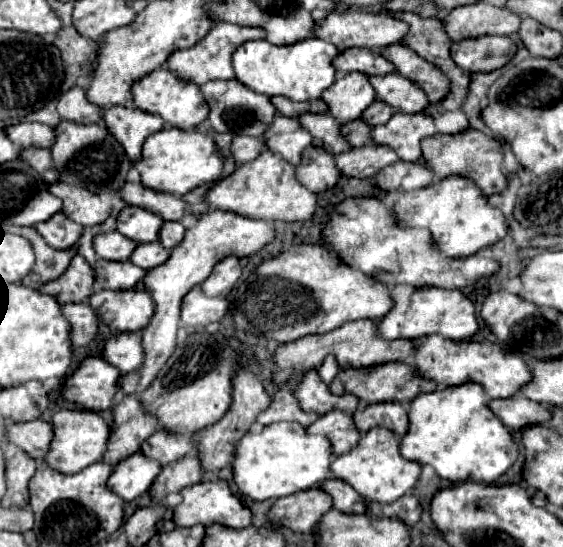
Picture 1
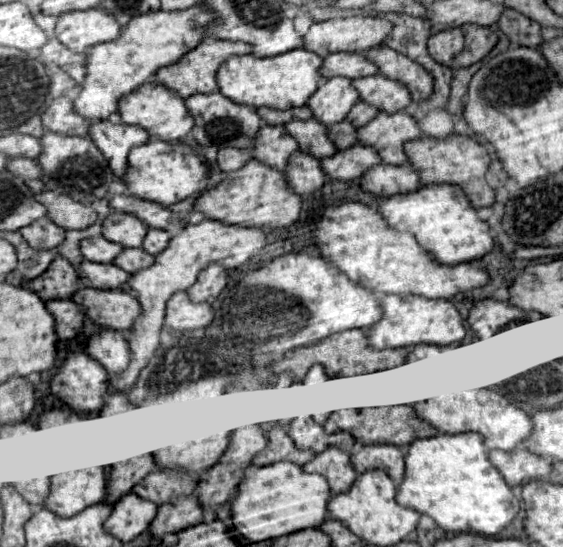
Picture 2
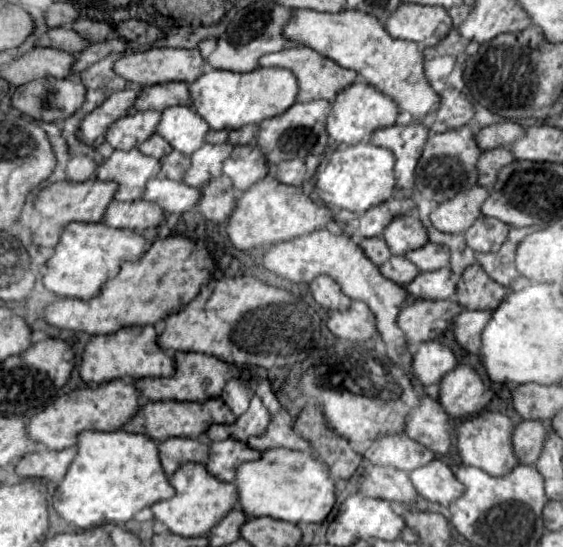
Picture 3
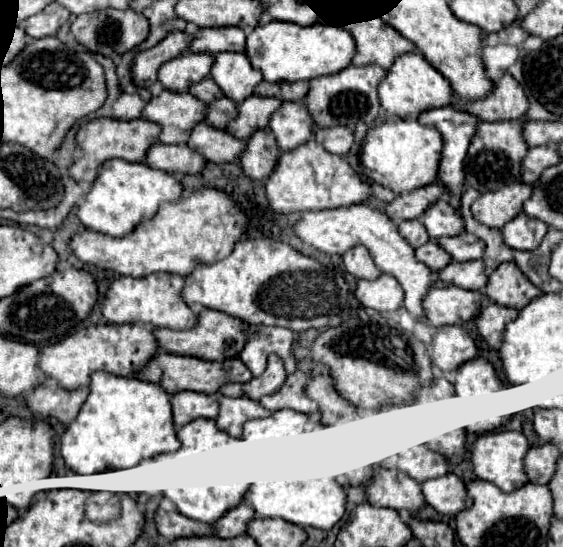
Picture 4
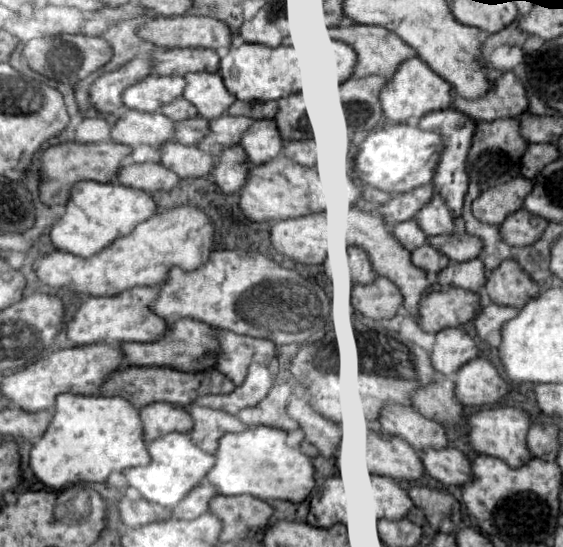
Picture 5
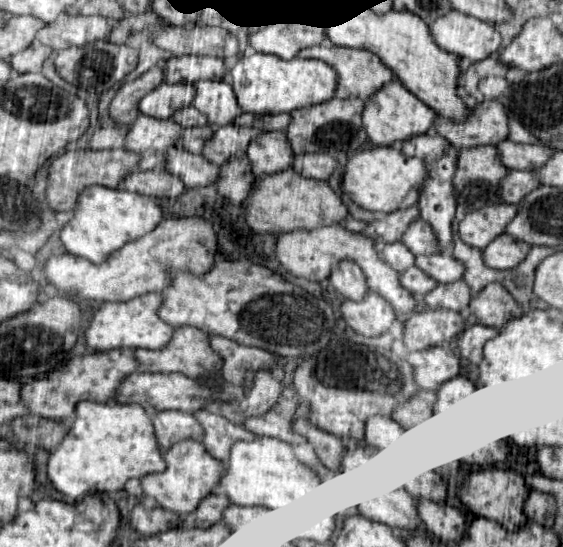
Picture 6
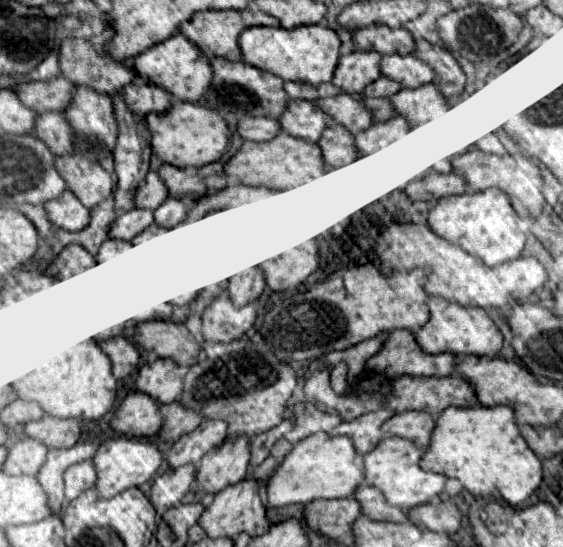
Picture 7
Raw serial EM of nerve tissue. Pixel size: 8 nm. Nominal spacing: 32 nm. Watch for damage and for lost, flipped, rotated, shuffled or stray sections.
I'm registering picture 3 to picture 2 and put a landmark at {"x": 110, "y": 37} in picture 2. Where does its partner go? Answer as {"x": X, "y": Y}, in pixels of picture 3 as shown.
{"x": 401, "y": 34}

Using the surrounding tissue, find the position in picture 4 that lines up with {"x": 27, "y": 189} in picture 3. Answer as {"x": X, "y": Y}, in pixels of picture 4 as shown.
{"x": 76, "y": 120}

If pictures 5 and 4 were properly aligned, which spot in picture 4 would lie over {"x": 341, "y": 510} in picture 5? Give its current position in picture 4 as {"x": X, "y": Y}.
{"x": 366, "y": 536}

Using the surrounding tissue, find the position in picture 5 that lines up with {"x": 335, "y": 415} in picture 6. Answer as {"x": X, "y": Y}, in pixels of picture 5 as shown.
{"x": 327, "y": 400}

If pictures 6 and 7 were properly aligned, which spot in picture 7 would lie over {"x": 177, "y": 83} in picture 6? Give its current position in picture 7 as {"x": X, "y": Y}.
{"x": 393, "y": 55}

